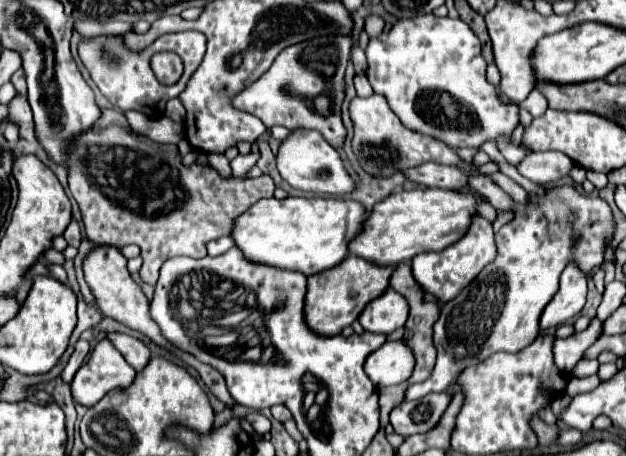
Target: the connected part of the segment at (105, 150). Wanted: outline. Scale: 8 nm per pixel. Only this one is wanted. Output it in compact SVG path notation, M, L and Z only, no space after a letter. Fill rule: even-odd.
M102 108L102 116L96 124L80 134L76 134L68 142L66 152L66 168L68 168L68 186L76 202L80 204L82 220L86 224L86 238L94 244L138 244L144 258L144 270L140 270L140 278L146 284L156 284L158 270L164 260L172 256L190 256L204 258L206 244L220 236L230 234L232 220L240 216L250 204L260 198L270 198L274 194L274 182L268 174L258 178L236 178L222 176L212 170L212 166L192 164L184 166L182 156L176 144L156 144L148 136L136 134L130 126L124 128L114 122L116 110Z

